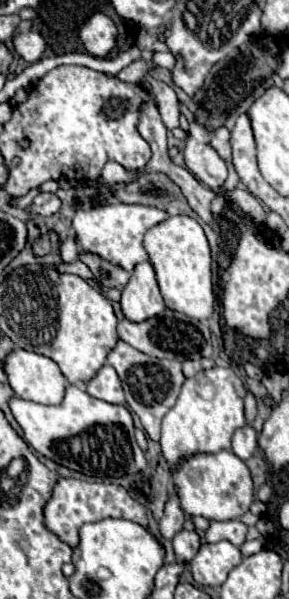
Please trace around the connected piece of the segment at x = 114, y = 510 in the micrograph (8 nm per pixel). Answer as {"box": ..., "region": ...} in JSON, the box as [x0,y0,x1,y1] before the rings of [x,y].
{"box":[43,478,147,548],"region":[[[59,478],[53,486],[51,498],[45,504],[43,520],[47,530],[59,536],[65,544],[75,548],[79,544],[79,528],[85,522],[99,522],[103,518],[127,518],[135,520],[141,526],[147,526],[147,510],[141,502],[129,496],[123,486],[114,484],[109,480],[100,482],[83,482],[77,478]]]}

